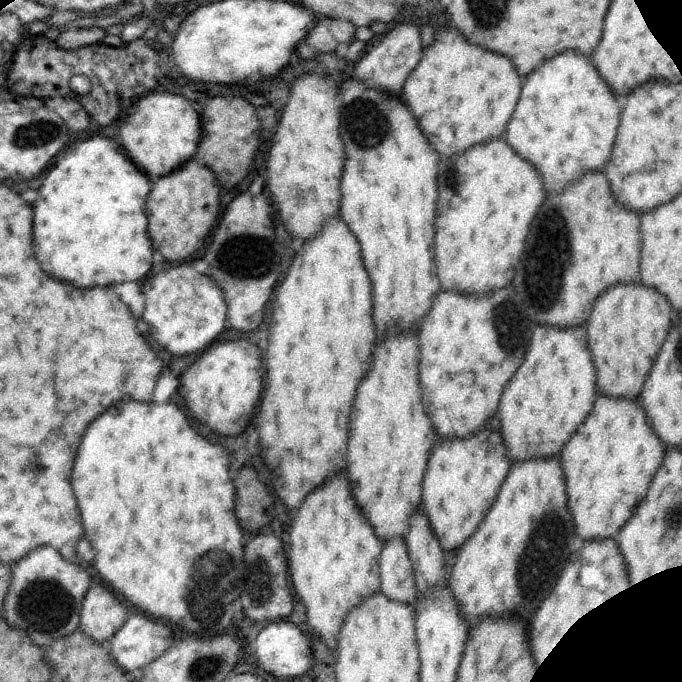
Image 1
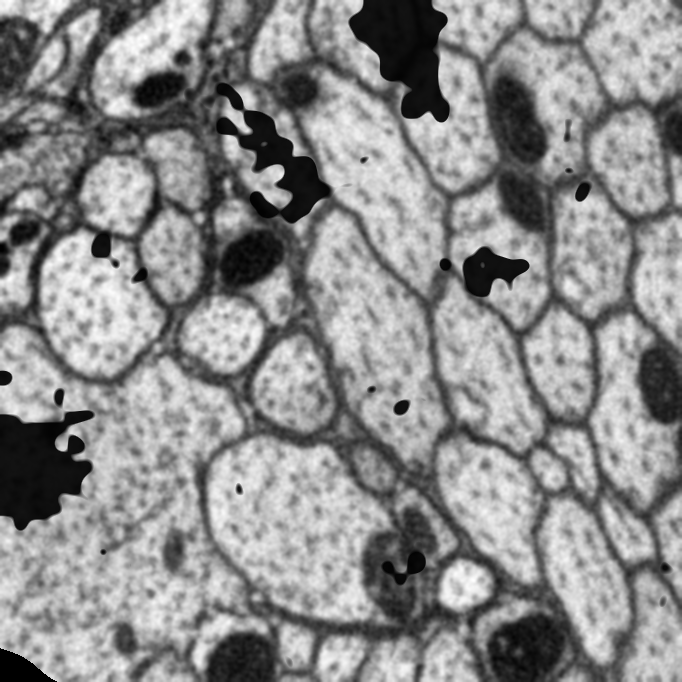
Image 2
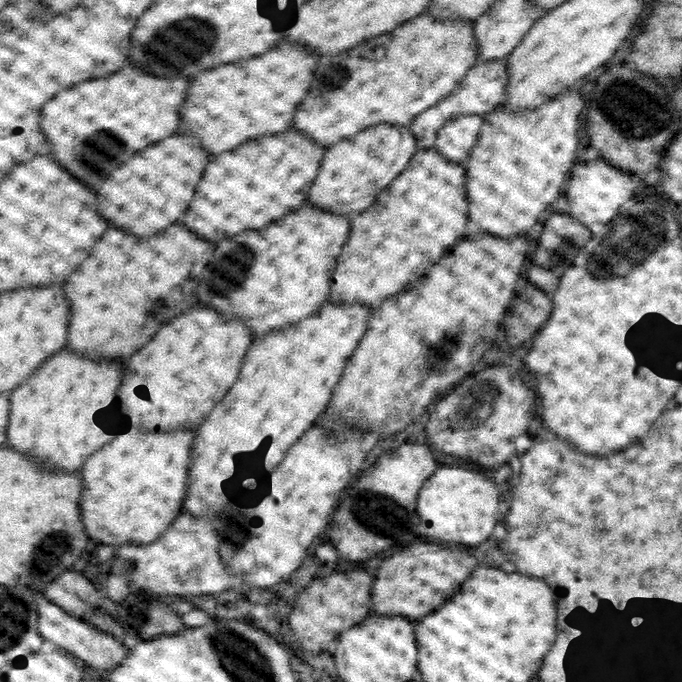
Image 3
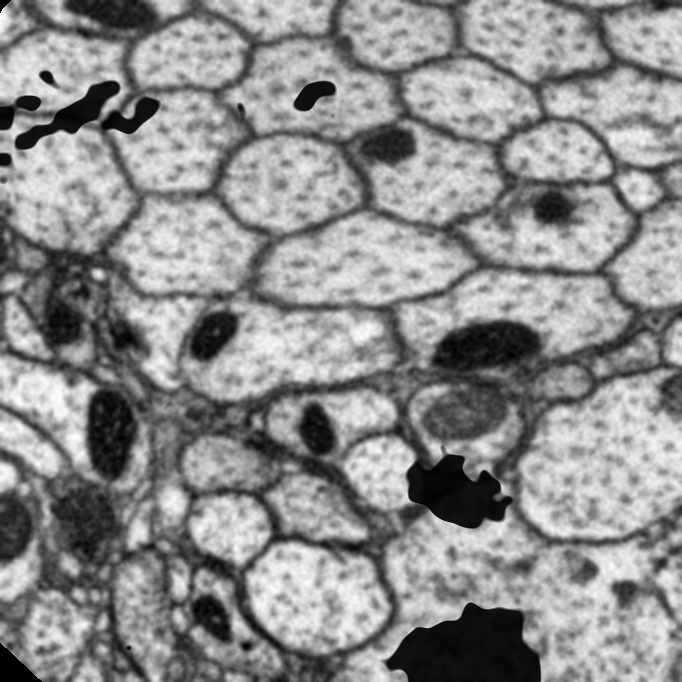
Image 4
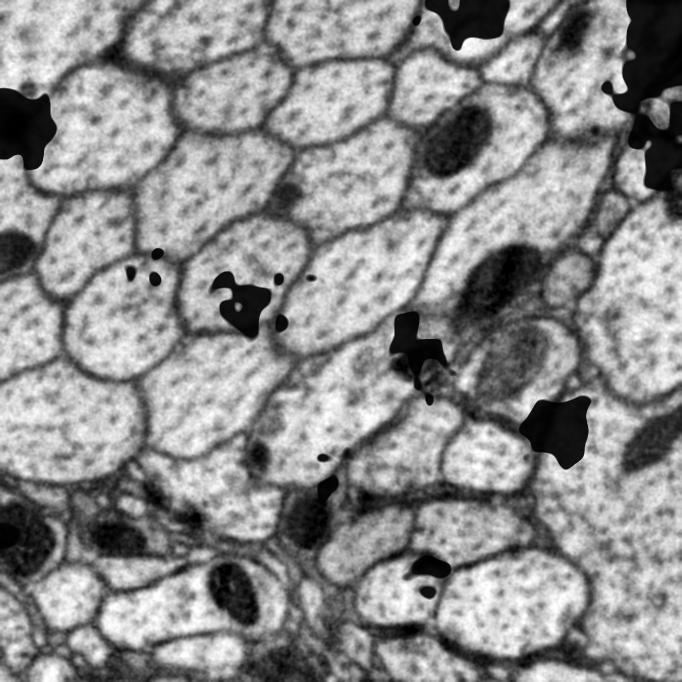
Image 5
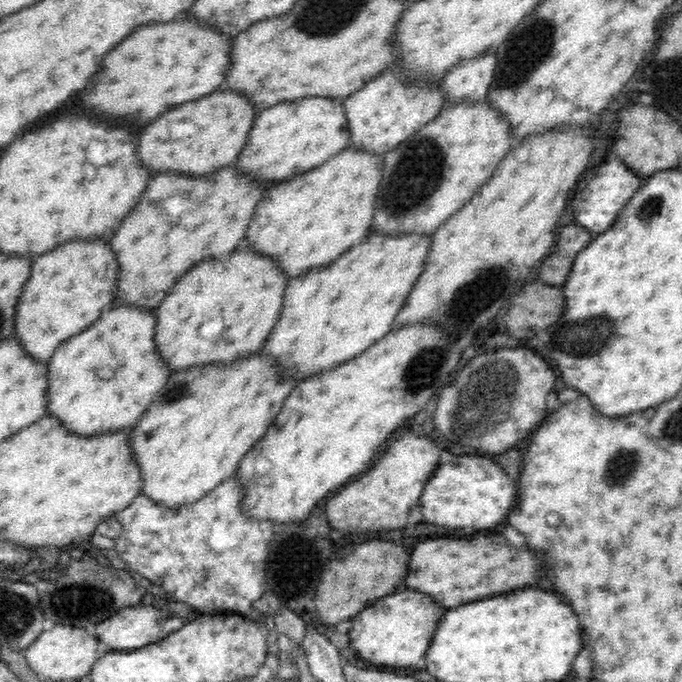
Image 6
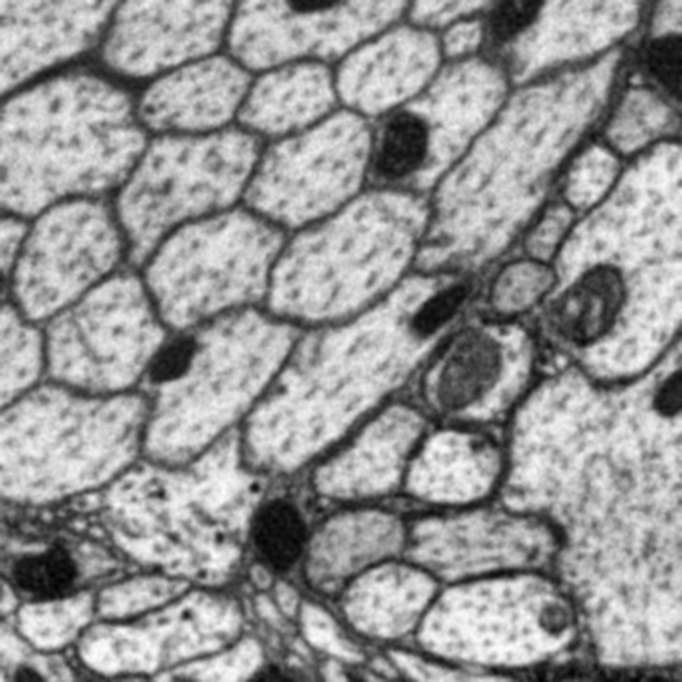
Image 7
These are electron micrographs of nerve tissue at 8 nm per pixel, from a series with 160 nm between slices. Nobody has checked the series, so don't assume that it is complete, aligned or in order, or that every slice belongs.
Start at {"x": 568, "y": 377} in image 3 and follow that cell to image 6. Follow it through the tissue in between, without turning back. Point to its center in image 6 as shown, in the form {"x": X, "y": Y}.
{"x": 640, "y": 299}

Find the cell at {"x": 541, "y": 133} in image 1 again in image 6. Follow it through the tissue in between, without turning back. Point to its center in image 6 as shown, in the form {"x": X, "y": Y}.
{"x": 101, "y": 382}

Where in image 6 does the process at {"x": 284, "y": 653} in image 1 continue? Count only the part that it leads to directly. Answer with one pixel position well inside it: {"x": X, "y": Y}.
{"x": 597, "y": 201}

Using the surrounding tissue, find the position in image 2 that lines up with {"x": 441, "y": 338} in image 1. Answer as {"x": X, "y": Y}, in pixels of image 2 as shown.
{"x": 458, "y": 225}

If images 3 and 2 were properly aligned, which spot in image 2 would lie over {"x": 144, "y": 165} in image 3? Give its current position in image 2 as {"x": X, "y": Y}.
{"x": 666, "y": 191}

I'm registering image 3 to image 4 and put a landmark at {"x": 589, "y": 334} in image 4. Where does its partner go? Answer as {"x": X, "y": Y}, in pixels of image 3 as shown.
{"x": 523, "y": 259}

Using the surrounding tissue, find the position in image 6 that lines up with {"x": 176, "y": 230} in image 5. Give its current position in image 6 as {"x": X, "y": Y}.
{"x": 132, "y": 298}

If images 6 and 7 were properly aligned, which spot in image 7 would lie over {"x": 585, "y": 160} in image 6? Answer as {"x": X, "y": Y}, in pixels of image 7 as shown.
{"x": 563, "y": 139}

